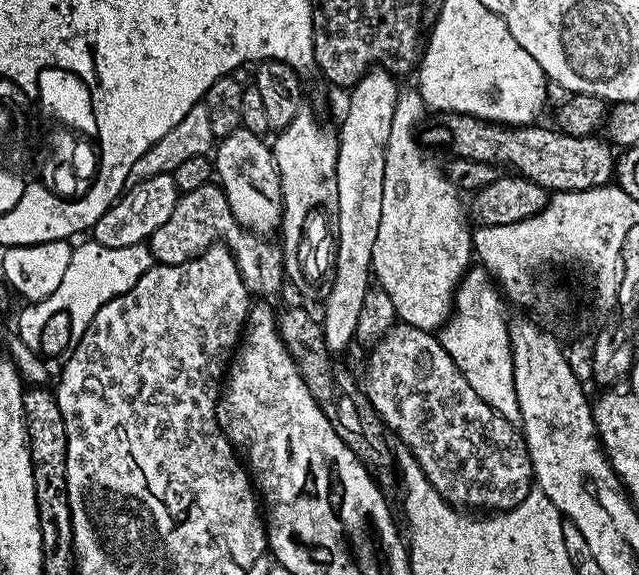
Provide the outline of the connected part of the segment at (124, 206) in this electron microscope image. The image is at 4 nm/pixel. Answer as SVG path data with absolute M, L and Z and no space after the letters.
M156 173L134 184L138 185L130 190L127 188L114 204L106 208L104 215L96 219L92 226L92 239L96 243L104 247L132 247L149 242L152 231L156 231L156 227L160 227L174 210L180 194L171 174Z

